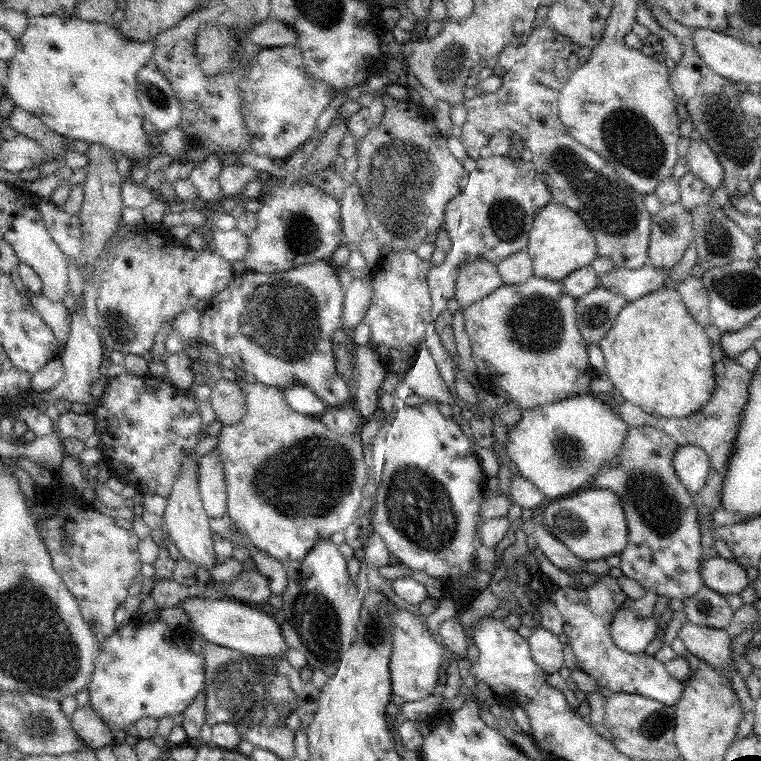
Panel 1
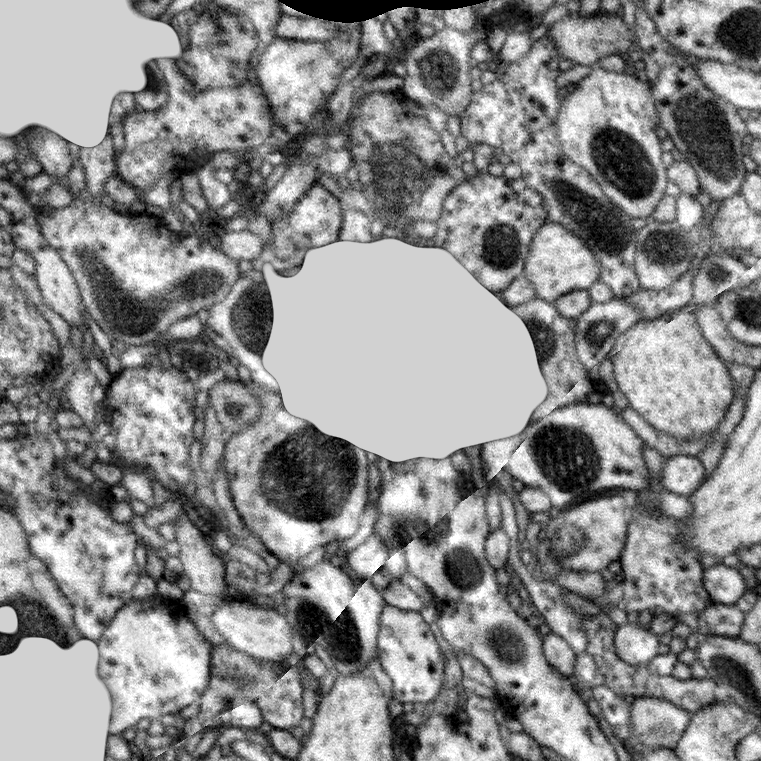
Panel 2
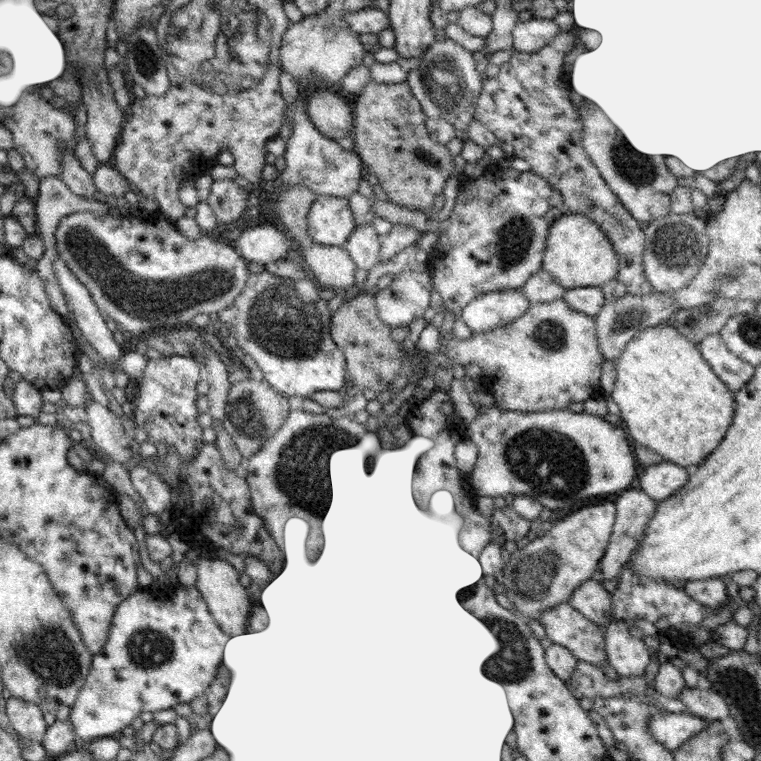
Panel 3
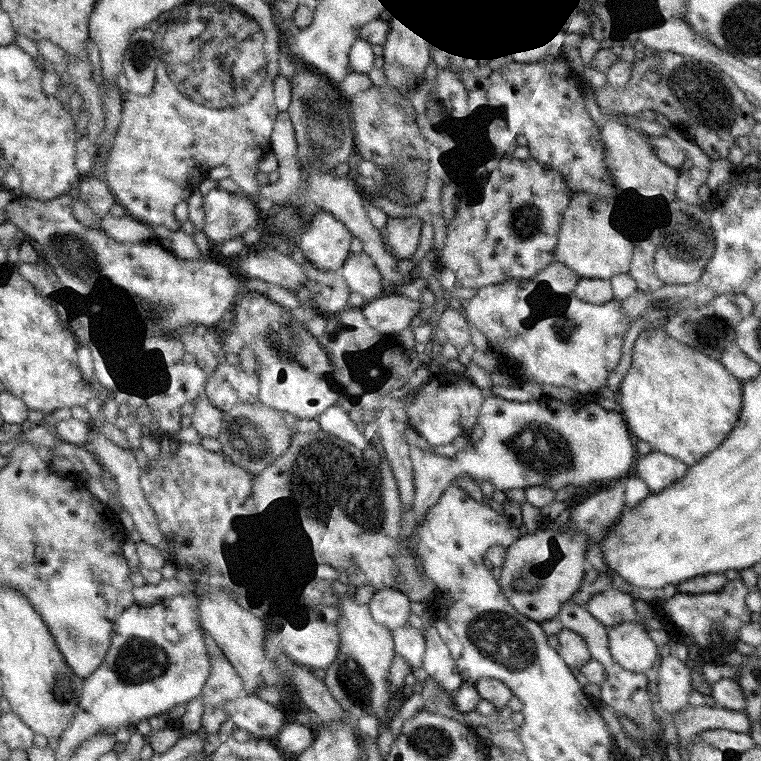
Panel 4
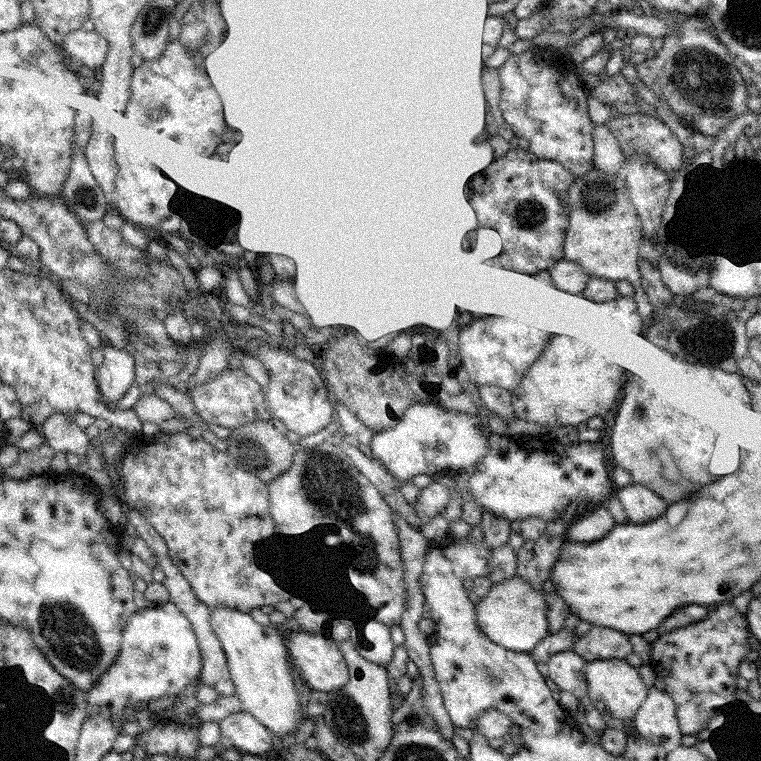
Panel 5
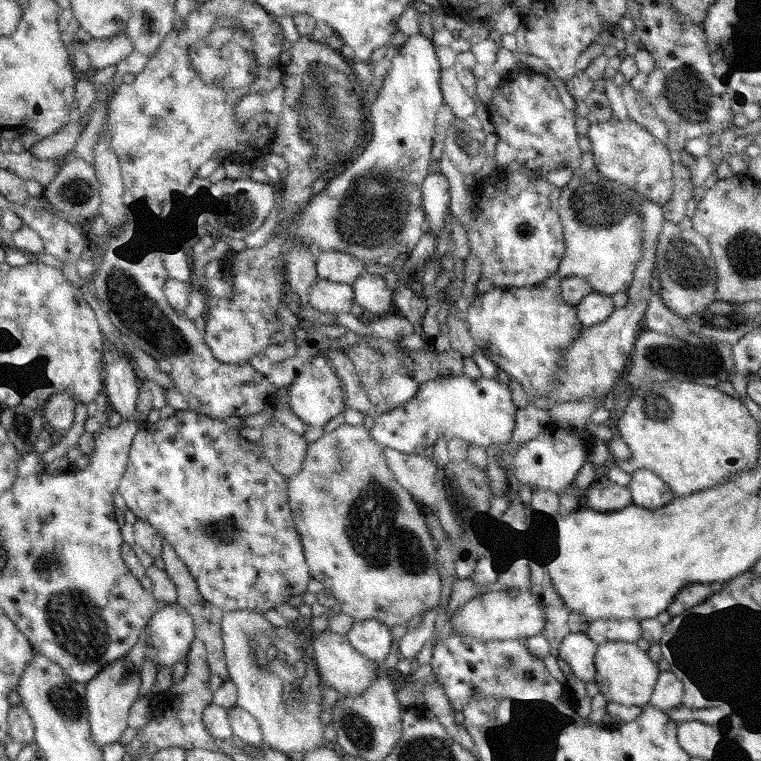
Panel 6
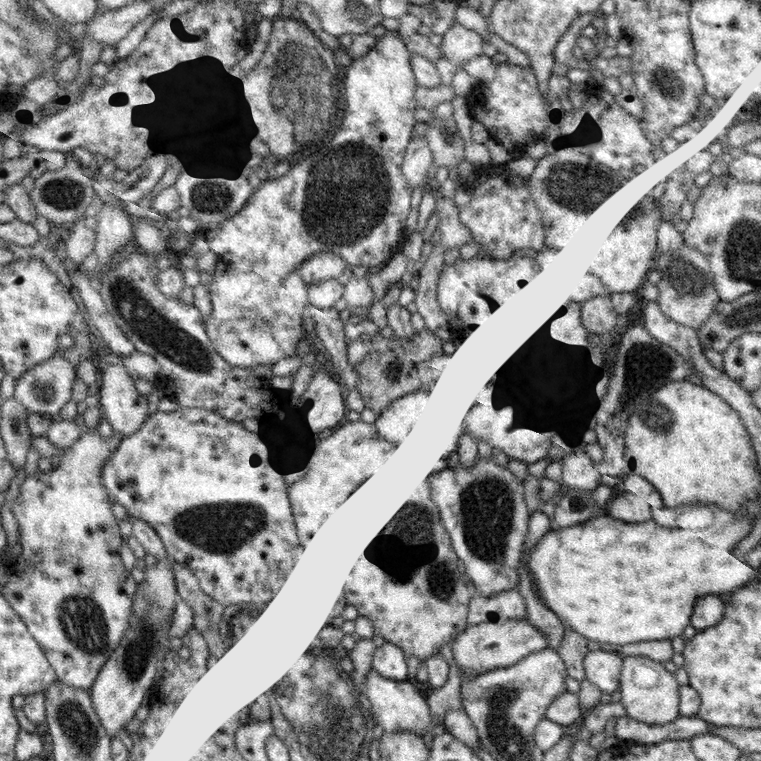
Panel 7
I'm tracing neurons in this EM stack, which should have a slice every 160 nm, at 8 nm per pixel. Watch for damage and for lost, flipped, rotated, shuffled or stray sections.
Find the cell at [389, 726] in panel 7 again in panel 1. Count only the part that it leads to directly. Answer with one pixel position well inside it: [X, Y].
[225, 622]

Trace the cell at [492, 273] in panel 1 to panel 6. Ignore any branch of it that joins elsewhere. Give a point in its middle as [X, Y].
[523, 331]

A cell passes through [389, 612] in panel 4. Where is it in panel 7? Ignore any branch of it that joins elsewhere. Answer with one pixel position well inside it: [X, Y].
[388, 661]

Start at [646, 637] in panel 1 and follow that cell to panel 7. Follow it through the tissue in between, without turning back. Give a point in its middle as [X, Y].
[649, 692]

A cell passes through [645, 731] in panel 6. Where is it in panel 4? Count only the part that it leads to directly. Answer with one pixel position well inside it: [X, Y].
[568, 743]

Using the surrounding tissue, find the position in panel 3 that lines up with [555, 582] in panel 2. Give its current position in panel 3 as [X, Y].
[547, 588]

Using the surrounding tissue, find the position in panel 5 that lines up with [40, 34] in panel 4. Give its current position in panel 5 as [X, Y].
[47, 19]

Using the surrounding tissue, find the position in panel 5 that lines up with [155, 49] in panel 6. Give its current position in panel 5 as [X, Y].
[160, 39]

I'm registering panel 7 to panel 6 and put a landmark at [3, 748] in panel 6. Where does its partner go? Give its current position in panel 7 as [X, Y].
[12, 752]

